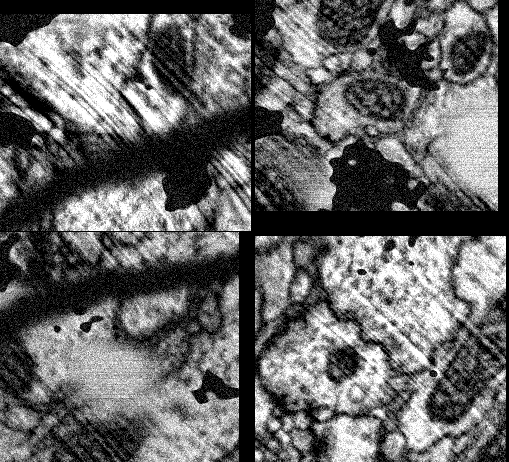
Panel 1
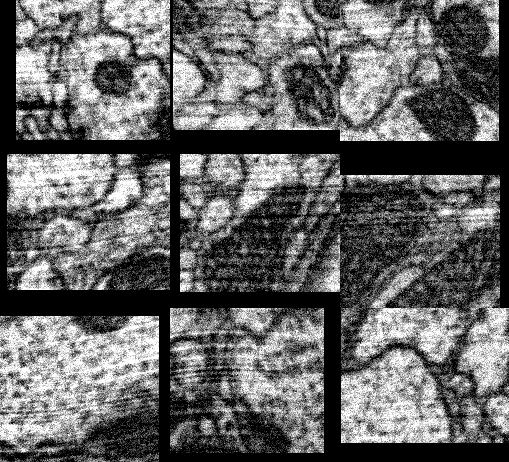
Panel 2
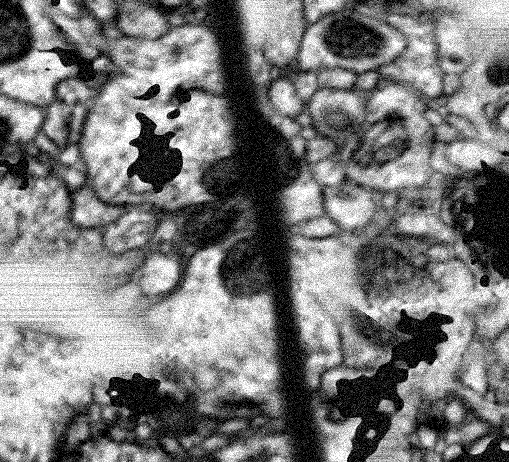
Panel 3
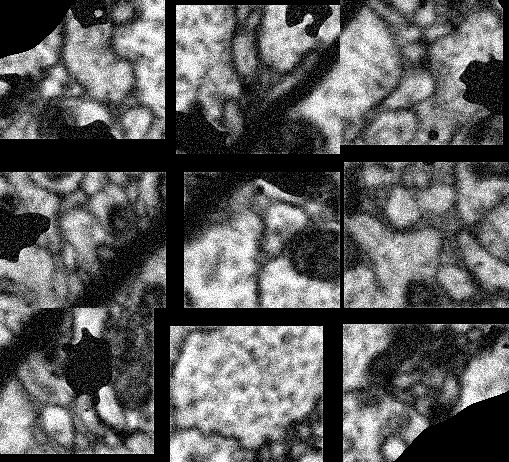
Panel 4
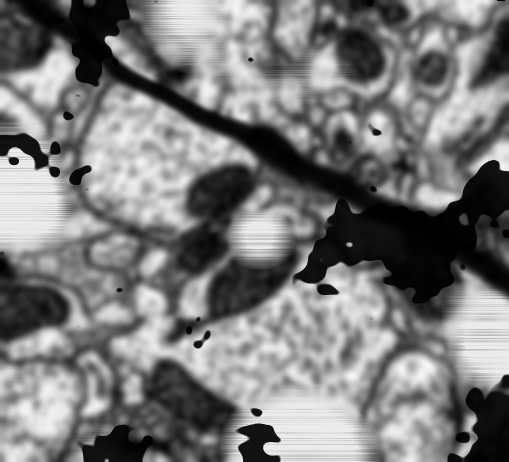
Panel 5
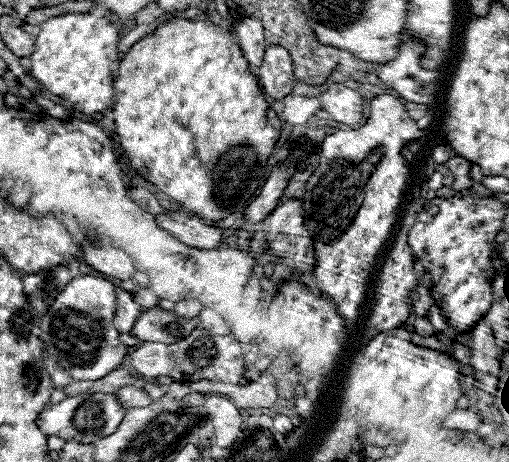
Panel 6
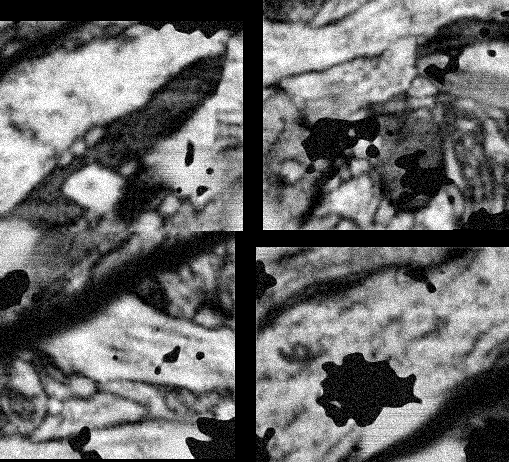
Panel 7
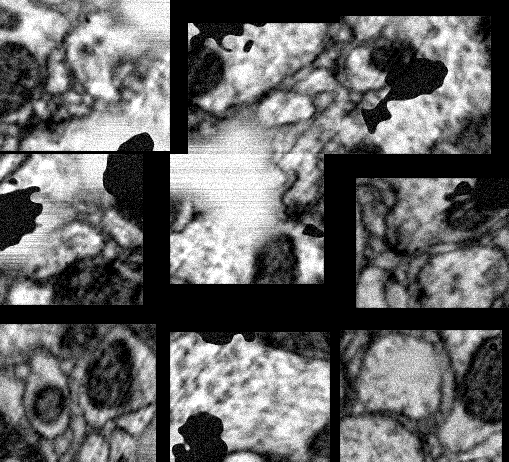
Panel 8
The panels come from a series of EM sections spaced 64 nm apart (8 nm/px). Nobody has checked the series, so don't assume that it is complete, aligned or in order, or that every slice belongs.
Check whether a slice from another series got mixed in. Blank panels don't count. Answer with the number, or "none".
7

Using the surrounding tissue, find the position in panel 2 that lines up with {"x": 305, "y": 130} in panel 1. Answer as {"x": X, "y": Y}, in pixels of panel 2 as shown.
{"x": 428, "y": 198}

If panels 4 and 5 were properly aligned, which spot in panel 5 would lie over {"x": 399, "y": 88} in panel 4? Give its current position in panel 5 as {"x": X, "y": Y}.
{"x": 94, "y": 218}

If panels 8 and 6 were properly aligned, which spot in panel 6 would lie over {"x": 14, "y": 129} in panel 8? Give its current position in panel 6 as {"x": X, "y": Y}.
{"x": 443, "y": 157}

